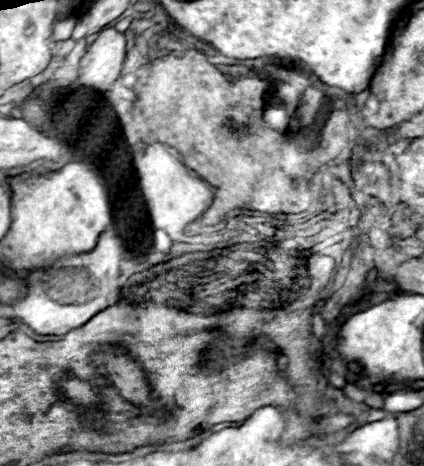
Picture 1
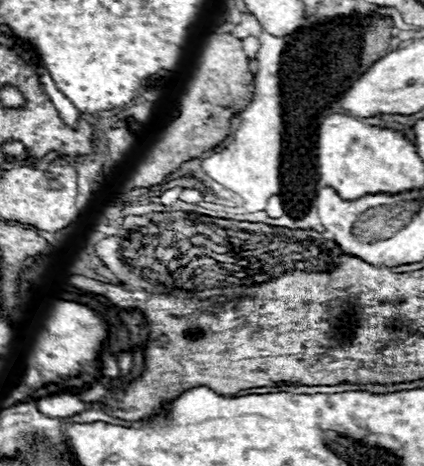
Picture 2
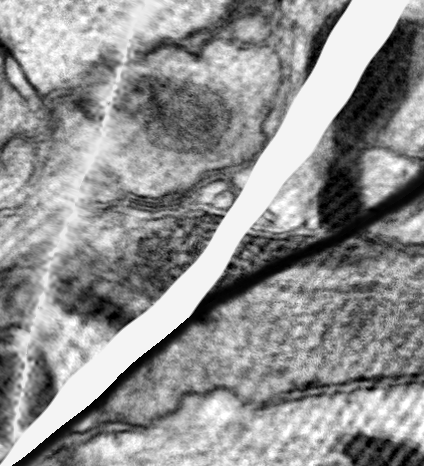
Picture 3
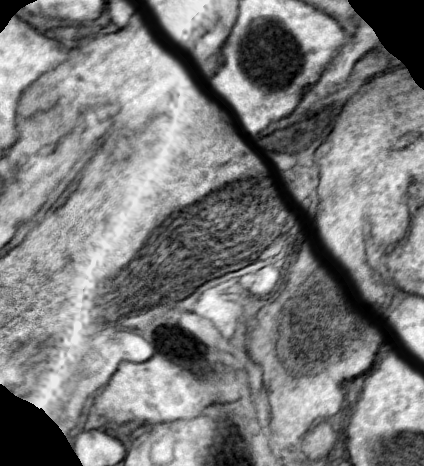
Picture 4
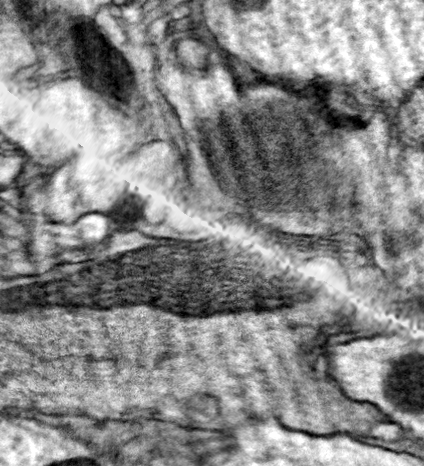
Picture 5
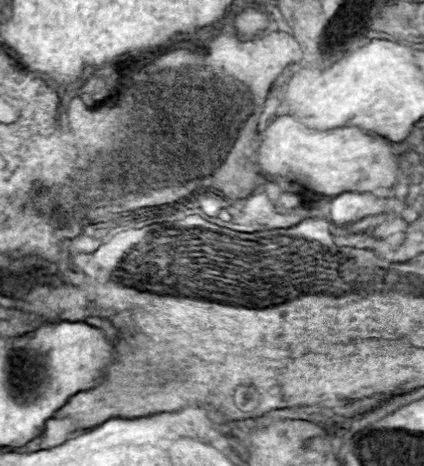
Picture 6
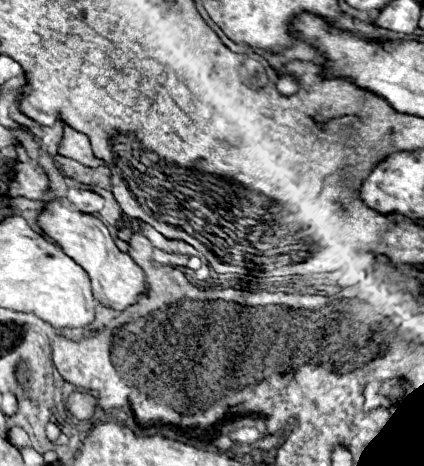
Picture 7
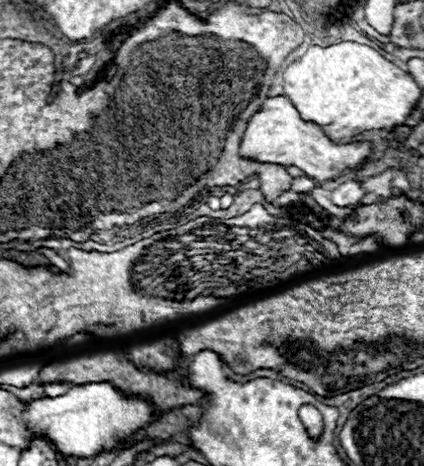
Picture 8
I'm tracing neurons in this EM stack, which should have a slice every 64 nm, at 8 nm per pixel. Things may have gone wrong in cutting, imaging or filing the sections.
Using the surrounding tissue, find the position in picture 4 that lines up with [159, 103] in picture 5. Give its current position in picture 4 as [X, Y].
[261, 429]

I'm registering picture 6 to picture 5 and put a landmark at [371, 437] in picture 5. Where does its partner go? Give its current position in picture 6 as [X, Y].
[78, 428]

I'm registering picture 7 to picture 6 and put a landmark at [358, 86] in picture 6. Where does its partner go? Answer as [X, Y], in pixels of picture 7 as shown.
[20, 274]

